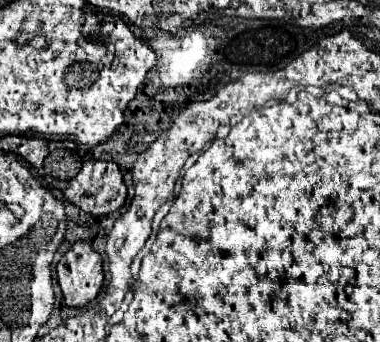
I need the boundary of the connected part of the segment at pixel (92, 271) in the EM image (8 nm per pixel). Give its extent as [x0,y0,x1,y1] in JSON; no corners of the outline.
[58,241,104,307]

